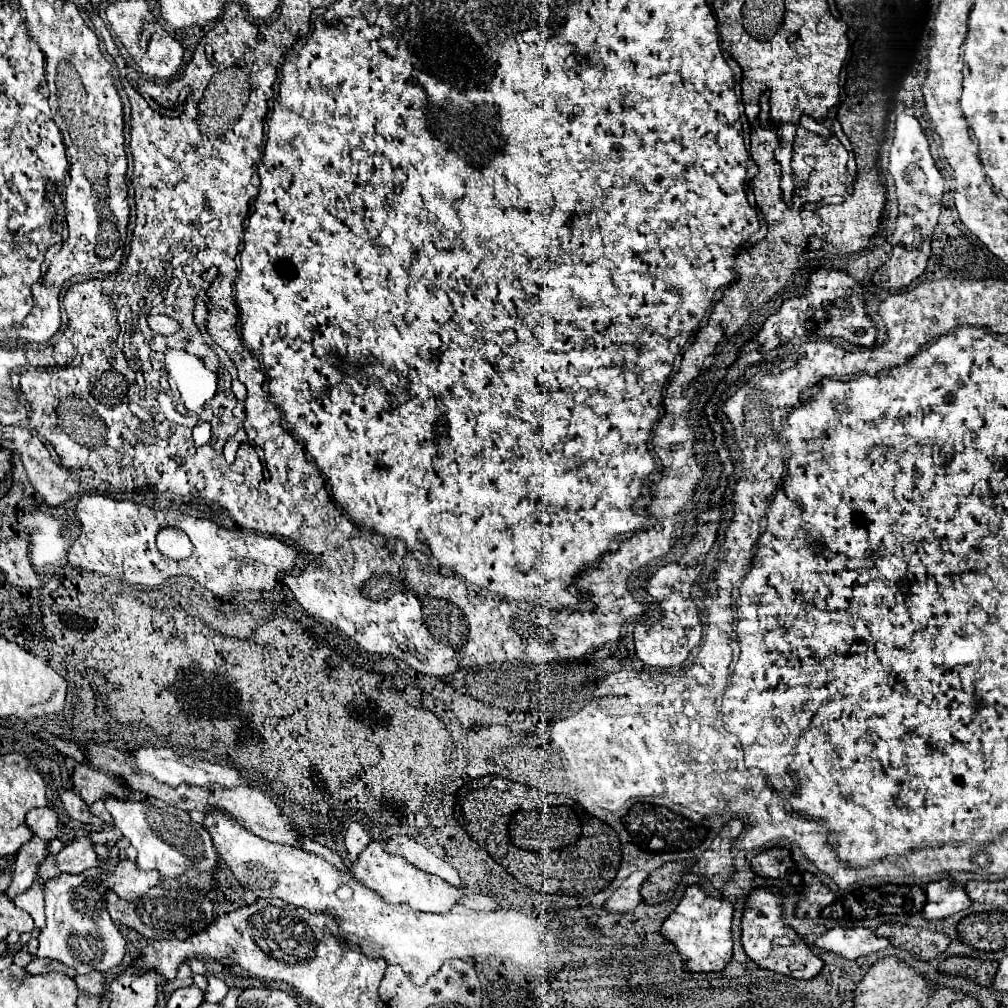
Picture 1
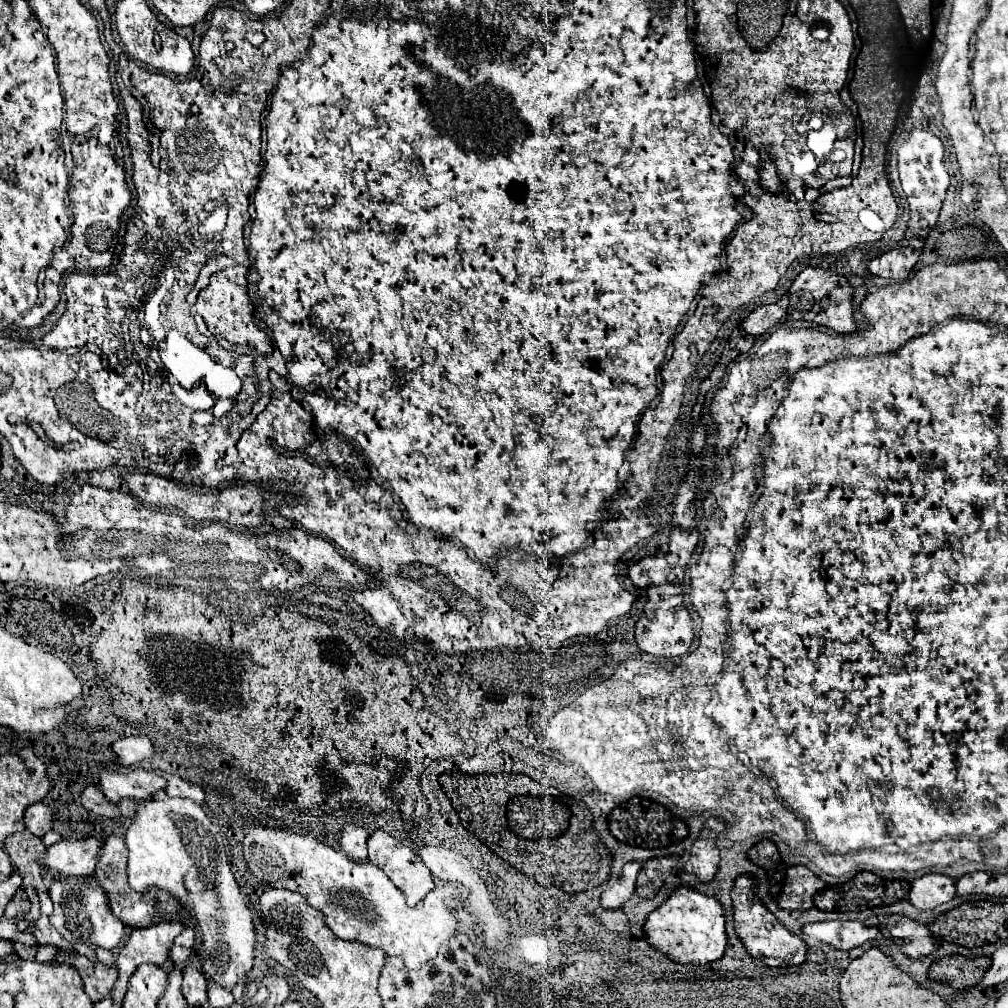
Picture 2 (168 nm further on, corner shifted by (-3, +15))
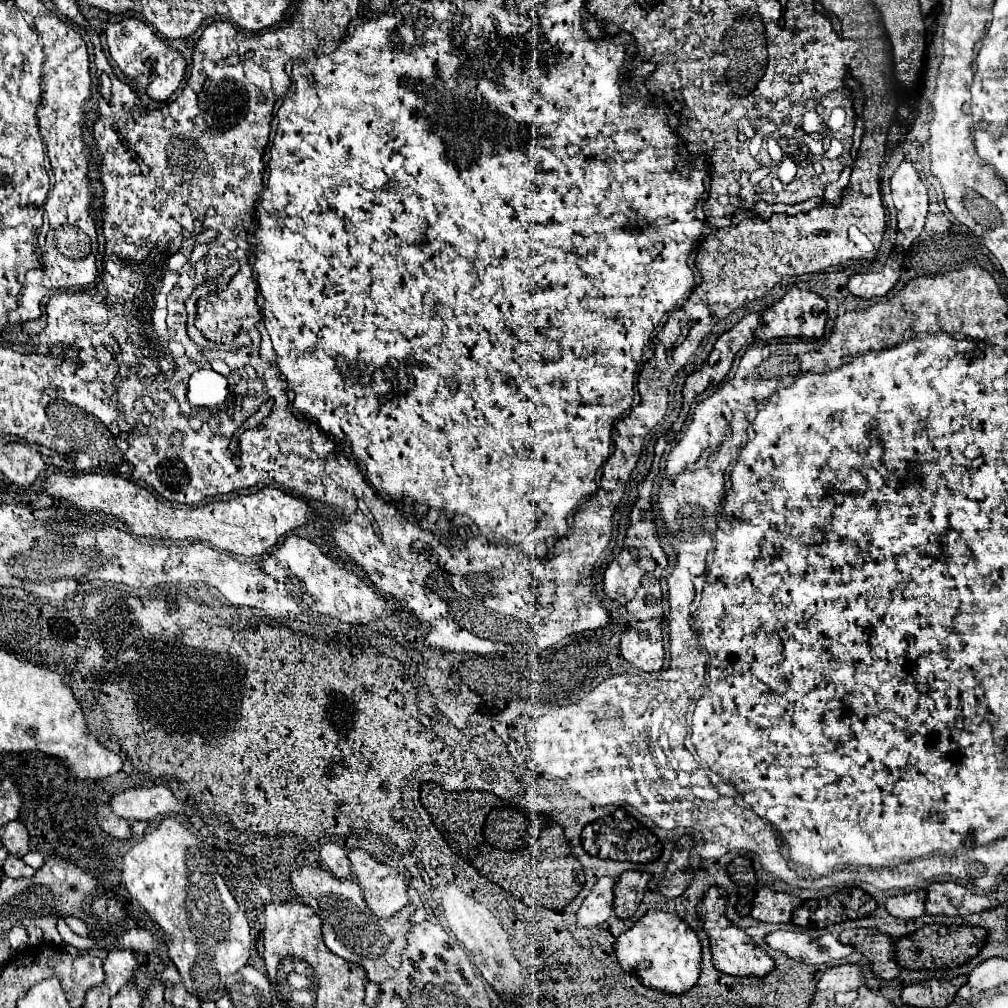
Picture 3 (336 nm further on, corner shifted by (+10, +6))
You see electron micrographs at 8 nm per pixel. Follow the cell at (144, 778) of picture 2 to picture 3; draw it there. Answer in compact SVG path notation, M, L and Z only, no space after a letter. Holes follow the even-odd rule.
M167 786L129 788L111 800L111 810L127 820L151 822L157 816L181 816L185 818L183 804L173 796Z

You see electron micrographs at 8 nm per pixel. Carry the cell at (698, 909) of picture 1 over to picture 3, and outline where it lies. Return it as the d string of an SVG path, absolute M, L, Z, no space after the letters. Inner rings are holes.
M649 910L633 928L623 932L613 944L615 958L625 972L631 972L647 988L665 994L685 994L699 978L701 944L697 934L675 914Z

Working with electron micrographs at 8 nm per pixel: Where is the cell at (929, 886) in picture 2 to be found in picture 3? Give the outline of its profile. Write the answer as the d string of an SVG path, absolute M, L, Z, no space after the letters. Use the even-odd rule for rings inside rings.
M915 890L909 894L899 894L887 900L887 912L895 918L911 920L925 914L925 890Z

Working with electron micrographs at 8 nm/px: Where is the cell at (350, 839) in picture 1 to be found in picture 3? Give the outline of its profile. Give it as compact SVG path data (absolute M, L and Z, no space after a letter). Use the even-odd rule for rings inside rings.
M327 842L321 848L321 864L335 876L335 878L349 878L351 868L347 860L347 850L335 842Z

